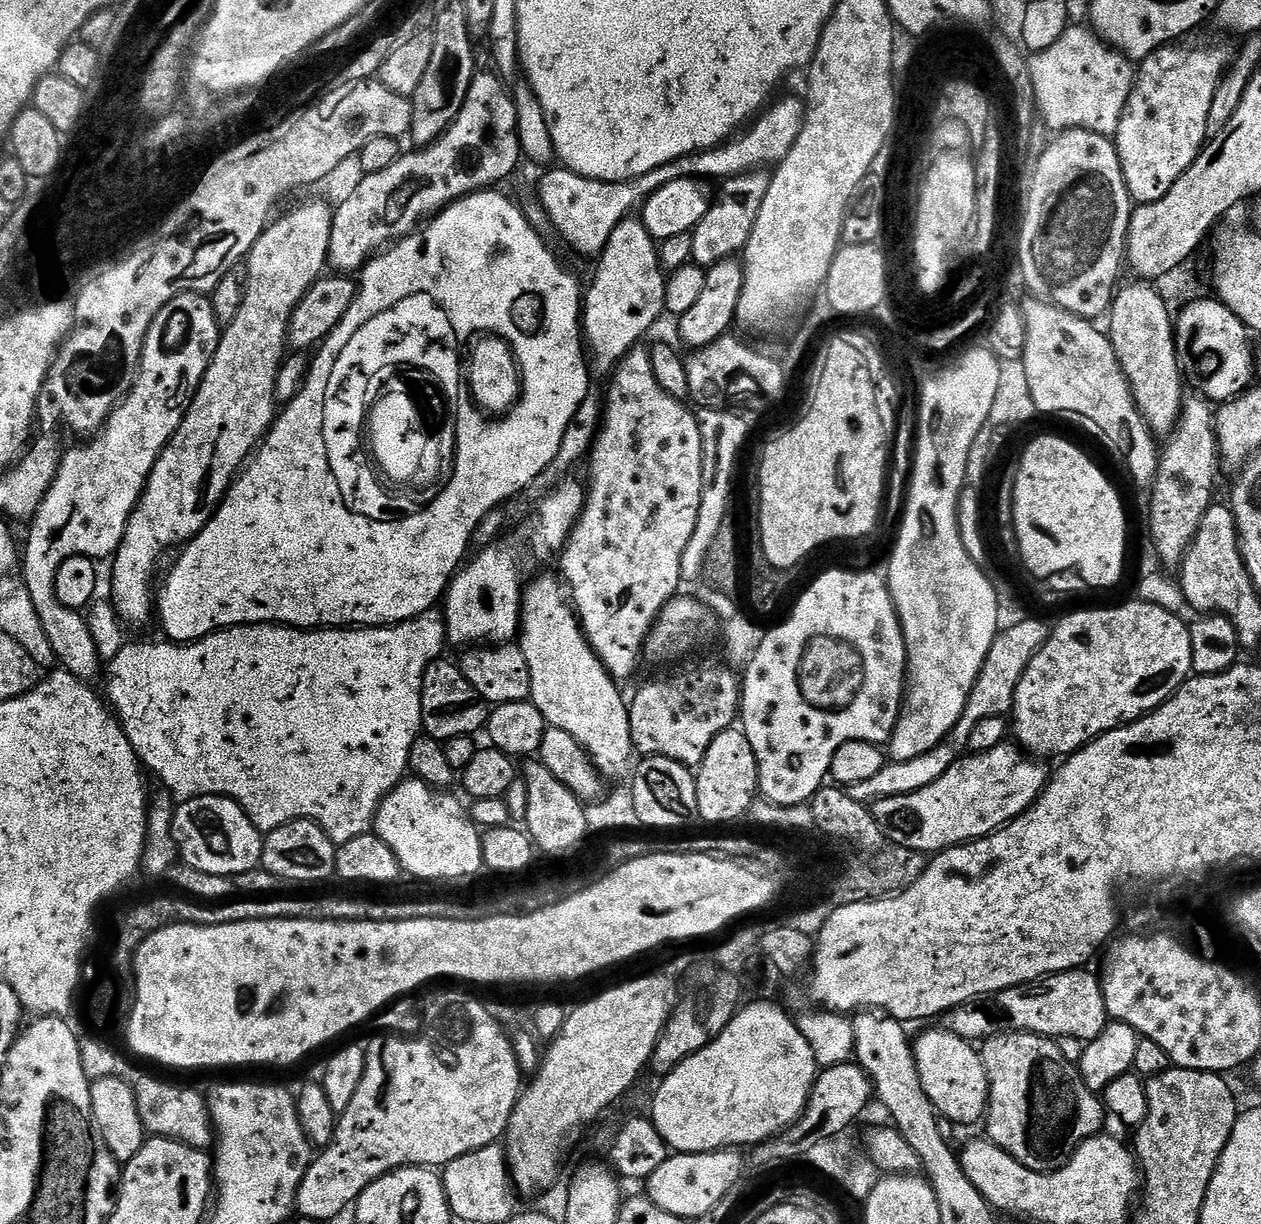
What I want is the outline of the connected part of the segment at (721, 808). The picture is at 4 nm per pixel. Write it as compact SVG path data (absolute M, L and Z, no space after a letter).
M739 727L727 728L714 742L710 742L710 750L706 750L706 758L702 758L700 767L695 769L696 789L698 790L698 816L708 824L732 824L739 816L749 815L750 809L757 803L760 775L758 762L754 758L754 750Z

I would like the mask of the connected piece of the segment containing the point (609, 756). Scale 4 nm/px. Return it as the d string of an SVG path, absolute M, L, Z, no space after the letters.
M539 576L535 577L537 580L533 584L531 581L524 589L518 633L518 647L522 650L522 654L526 654L526 666L530 666L532 704L538 706L538 710L542 710L545 725L566 730L566 734L574 737L578 746L582 746L587 752L592 765L601 777L609 781L616 780L619 776L627 777L630 765L633 763L632 756L634 757L628 717L629 701L620 693L621 685L612 679L602 661L596 657L596 651L588 645L584 630L580 627L579 619L561 581L557 577L556 581L552 576Z

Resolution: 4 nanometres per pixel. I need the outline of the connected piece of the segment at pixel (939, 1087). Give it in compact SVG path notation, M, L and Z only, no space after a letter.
M942 1026L915 1037L912 1046L918 1078L922 1078L922 1090L926 1090L937 1113L952 1120L956 1126L983 1121L988 1111L989 1082L984 1057L972 1048L975 1047L969 1041Z

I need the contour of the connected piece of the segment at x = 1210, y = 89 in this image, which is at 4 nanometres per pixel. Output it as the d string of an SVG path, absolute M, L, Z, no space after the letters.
M1224 44L1217 48L1176 47L1180 46L1165 46L1139 61L1136 83L1133 84L1132 93L1126 102L1126 110L1122 110L1122 118L1114 137L1124 181L1137 205L1158 202L1199 158L1209 139L1210 102L1214 102L1214 94L1220 81L1228 75L1228 69L1234 61L1234 52Z

